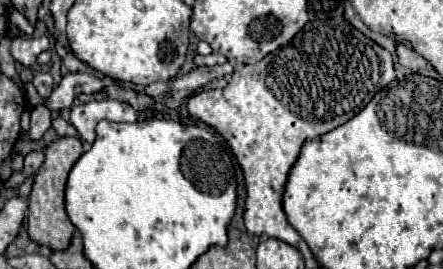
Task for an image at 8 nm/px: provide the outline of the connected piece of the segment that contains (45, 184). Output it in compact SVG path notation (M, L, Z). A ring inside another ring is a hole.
M58 138L46 148L46 160L36 174L32 192L28 196L28 210L30 210L28 236L38 246L48 246L50 250L66 250L70 246L74 224L70 222L64 208L64 190L68 174L80 156L82 156L82 144L78 138Z

